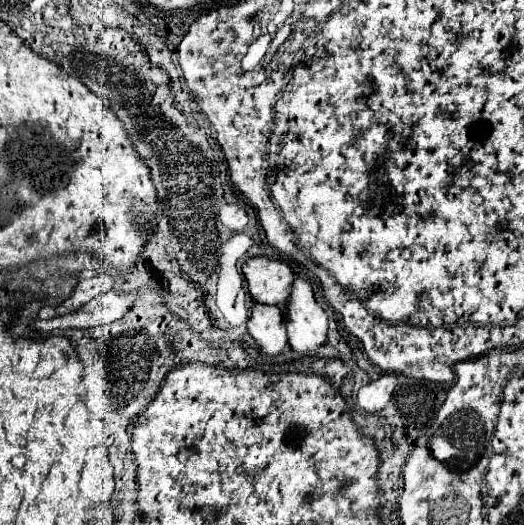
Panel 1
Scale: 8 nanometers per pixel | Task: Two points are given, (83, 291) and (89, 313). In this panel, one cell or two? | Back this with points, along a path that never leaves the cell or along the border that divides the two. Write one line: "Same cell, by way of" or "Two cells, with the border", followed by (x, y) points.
Two cells, with the border (37, 319), (49, 320), (59, 315), (72, 313), (74, 310), (80, 309), (80, 306), (87, 304), (92, 298), (113, 290)

